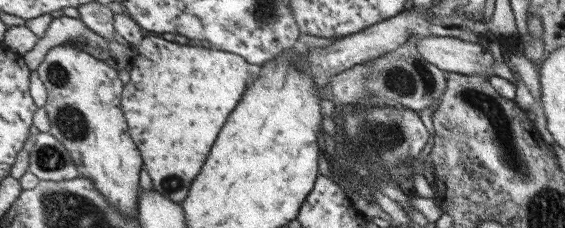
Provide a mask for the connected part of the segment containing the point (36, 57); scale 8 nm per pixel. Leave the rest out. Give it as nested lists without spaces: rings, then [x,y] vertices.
[[[61,16],[53,18],[44,37],[39,39],[32,54],[28,54],[26,62],[29,62],[30,70],[37,70],[44,56],[52,48],[59,45],[68,45],[70,42],[76,42],[89,28],[77,18]]]

